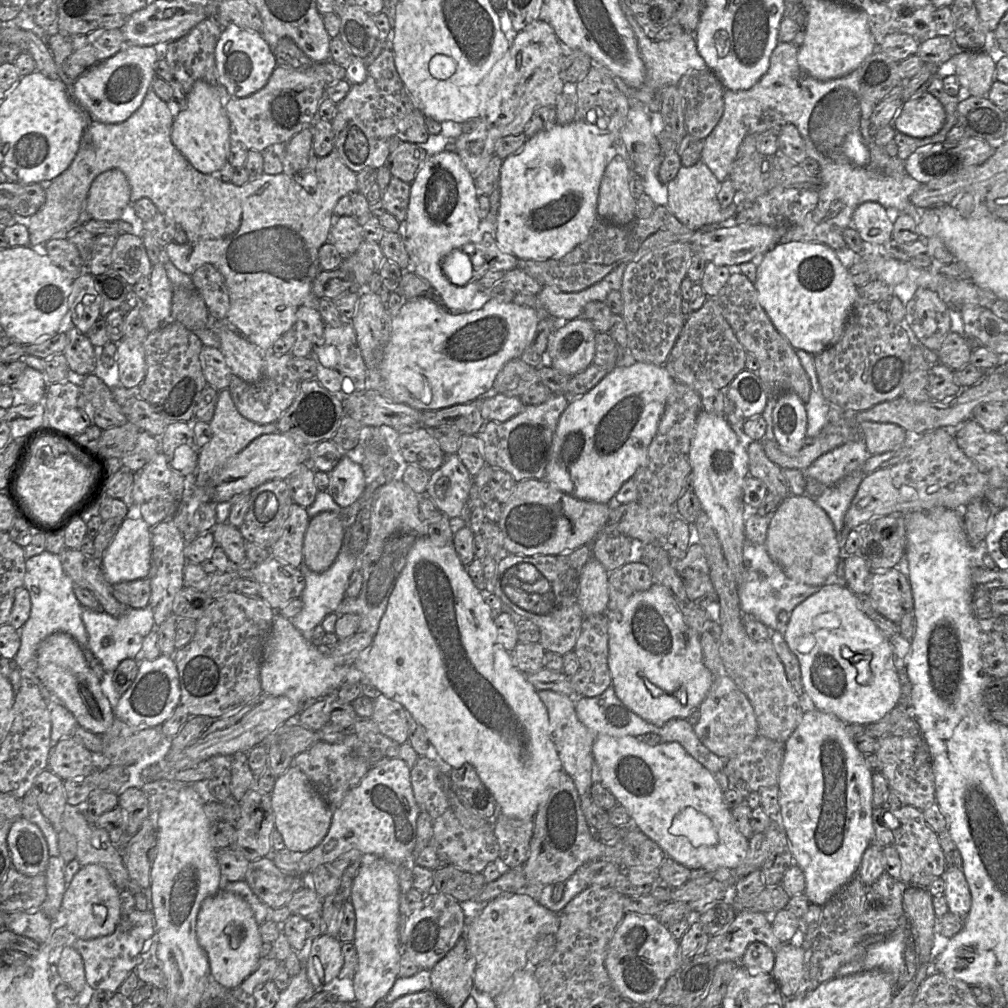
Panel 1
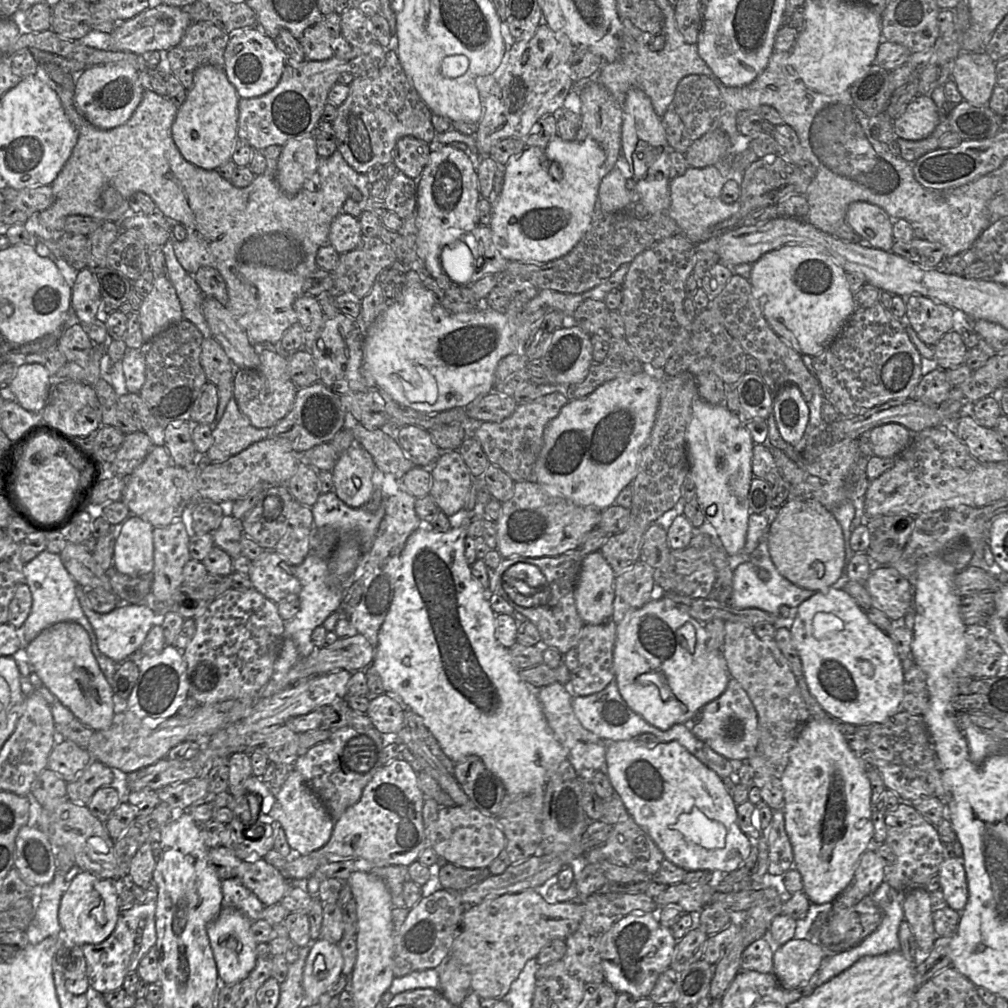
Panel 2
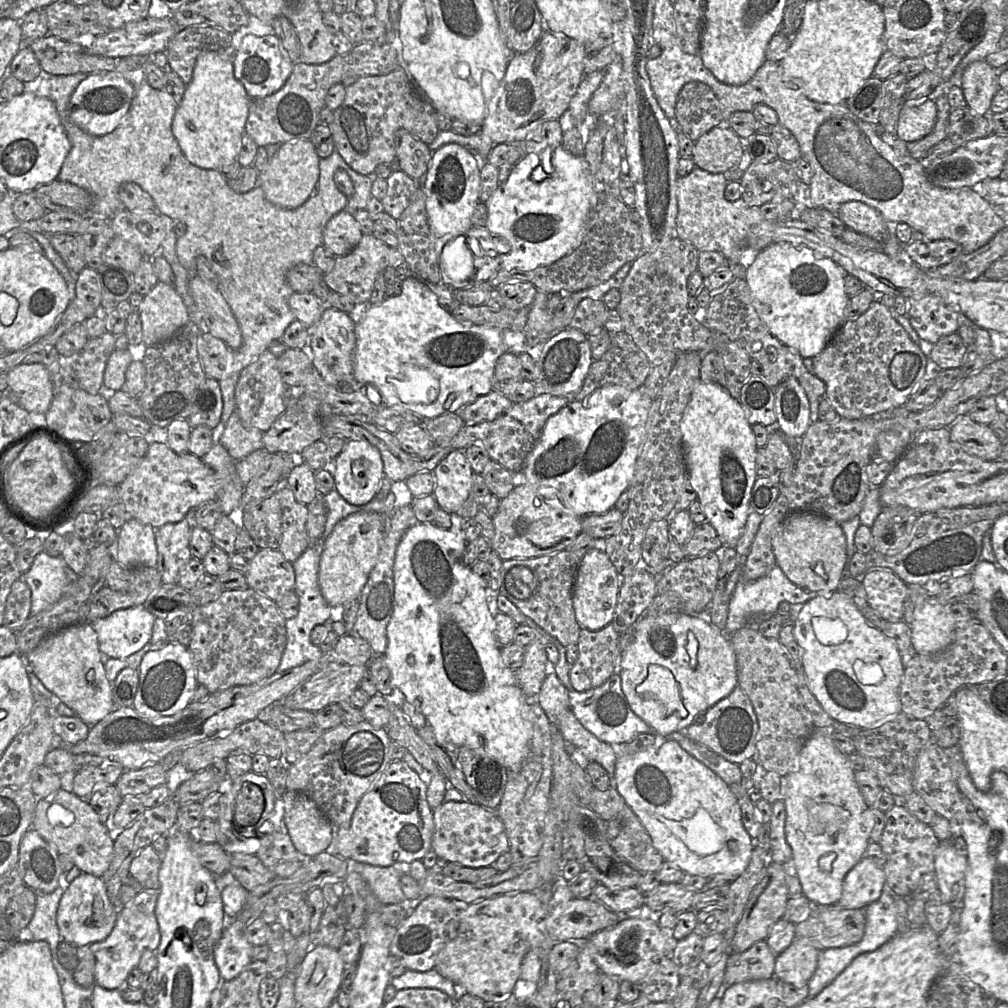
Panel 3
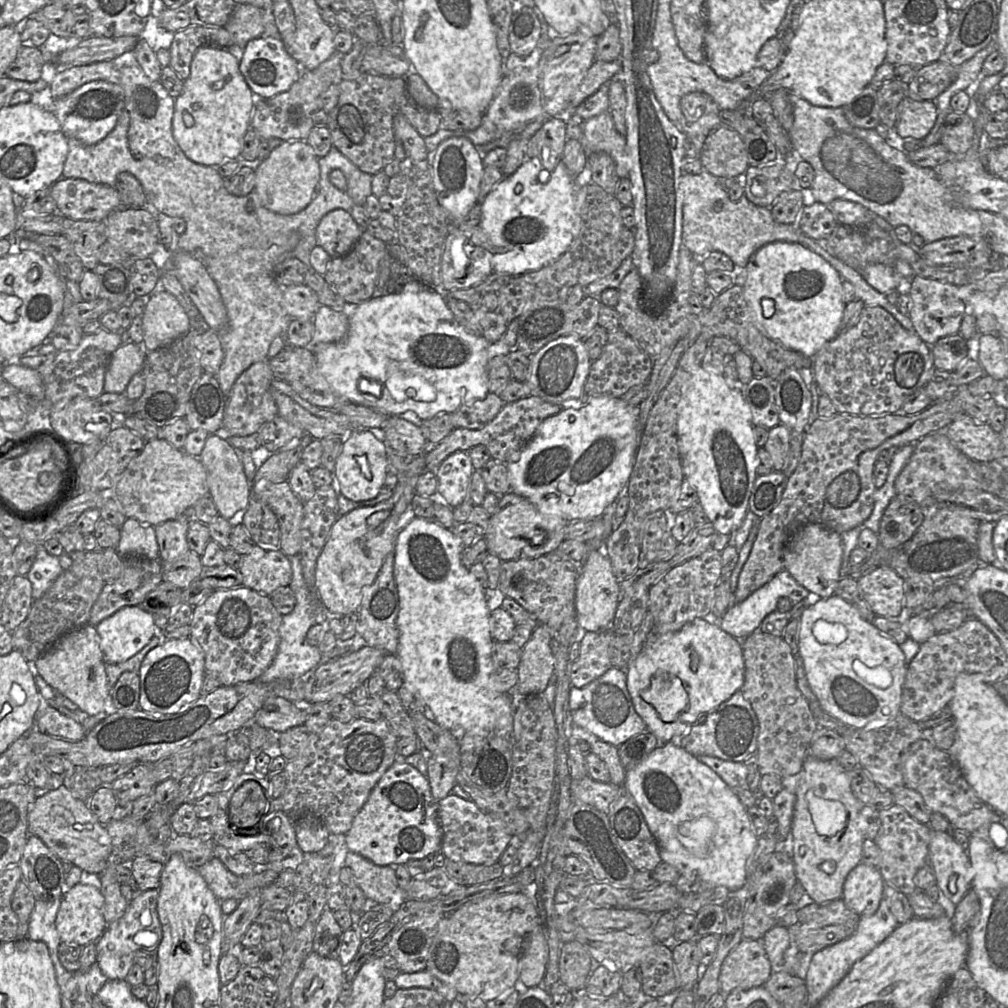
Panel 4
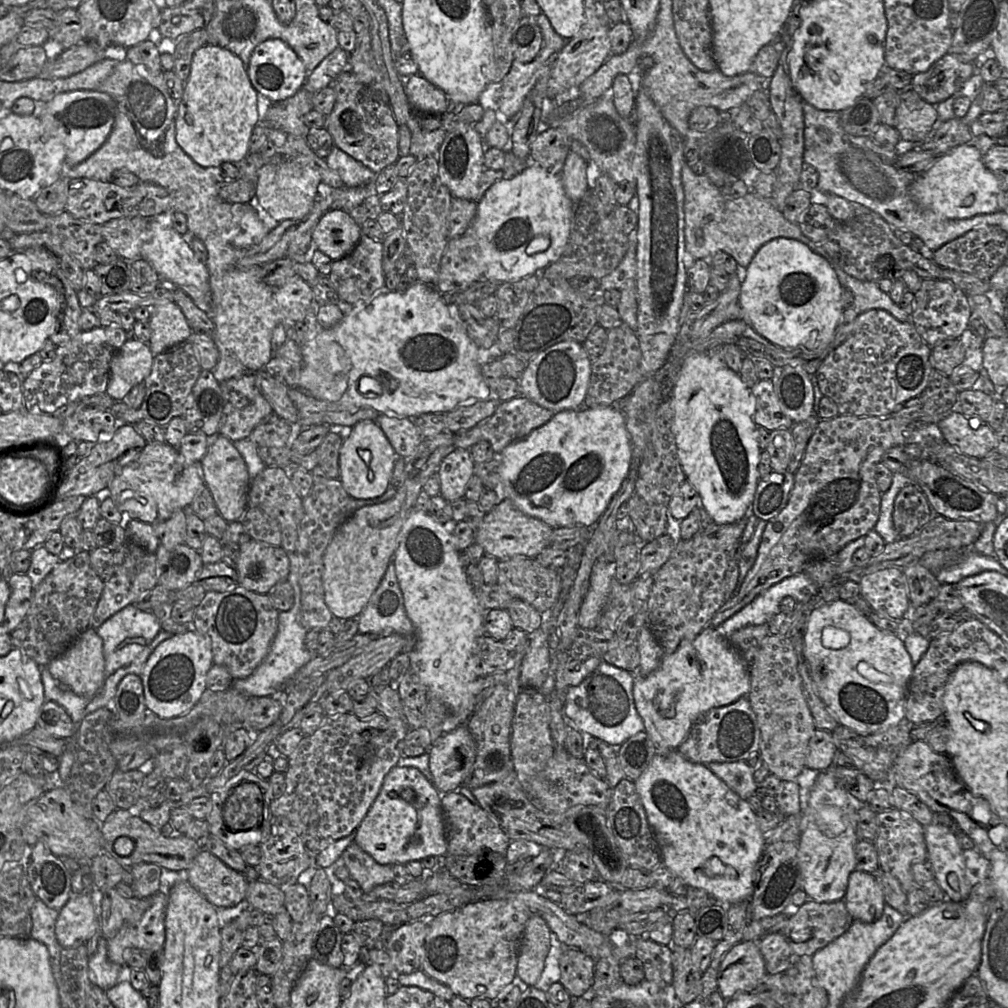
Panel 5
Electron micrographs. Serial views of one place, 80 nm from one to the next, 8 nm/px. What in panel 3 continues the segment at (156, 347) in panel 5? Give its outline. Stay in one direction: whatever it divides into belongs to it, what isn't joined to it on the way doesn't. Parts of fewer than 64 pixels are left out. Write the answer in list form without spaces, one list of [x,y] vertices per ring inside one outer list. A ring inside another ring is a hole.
[[[161,281],[143,297],[138,314],[147,347],[169,339],[189,322],[187,307],[175,287]]]

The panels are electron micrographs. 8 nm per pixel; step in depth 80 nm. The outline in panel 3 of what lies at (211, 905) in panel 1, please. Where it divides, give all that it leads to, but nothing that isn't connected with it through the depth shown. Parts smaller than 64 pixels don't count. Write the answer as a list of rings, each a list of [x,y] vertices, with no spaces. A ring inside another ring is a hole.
[[[227,922],[214,948],[214,961],[224,981],[234,979],[252,962],[251,950],[240,925]]]

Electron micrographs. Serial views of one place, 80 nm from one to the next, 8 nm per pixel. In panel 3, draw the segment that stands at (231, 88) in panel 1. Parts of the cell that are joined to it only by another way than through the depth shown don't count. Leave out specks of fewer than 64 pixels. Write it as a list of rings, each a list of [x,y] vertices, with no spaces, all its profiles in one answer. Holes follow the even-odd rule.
[[[246,35],[233,56],[235,78],[243,85],[251,99],[272,95],[283,87],[292,73],[294,64],[275,35]]]

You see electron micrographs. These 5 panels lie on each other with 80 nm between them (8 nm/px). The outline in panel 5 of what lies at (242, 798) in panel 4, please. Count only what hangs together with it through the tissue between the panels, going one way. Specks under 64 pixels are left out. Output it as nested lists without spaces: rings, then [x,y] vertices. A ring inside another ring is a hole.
[[[253,781],[230,790],[223,802],[225,824],[236,831],[258,828],[263,822],[263,811],[263,792]]]

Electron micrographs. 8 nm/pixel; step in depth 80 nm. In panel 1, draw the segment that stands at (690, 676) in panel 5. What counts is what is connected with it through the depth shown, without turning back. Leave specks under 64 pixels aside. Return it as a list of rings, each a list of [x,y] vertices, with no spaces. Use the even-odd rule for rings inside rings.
[[[654,583],[648,590],[634,594],[618,611],[608,612],[608,667],[611,685],[620,701],[632,712],[656,726],[671,719],[687,719],[700,706],[711,689],[714,675],[703,662],[700,635],[684,621],[667,589]]]

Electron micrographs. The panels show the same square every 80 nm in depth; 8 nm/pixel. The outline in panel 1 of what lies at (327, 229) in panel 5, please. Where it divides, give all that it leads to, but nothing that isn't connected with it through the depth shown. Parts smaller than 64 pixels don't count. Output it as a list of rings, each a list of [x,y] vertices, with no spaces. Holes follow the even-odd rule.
[[[353,215],[335,217],[327,242],[332,243],[343,258],[355,253],[363,240],[363,228]]]

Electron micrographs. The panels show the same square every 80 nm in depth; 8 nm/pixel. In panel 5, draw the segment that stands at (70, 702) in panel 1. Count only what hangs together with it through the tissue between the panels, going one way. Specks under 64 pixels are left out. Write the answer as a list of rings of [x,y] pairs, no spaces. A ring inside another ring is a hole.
[[[87,628],[47,668],[54,679],[75,694],[88,699],[95,697],[106,679],[103,641],[96,629]]]

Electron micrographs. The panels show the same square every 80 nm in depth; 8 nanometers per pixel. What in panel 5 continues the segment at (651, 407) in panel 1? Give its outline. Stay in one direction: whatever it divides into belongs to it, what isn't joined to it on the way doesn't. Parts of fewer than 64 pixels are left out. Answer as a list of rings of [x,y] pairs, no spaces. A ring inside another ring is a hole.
[[[613,406],[589,407],[584,411],[564,410],[555,413],[547,423],[533,430],[528,436],[506,446],[497,457],[500,461],[498,502],[500,499],[507,498],[511,500],[515,507],[521,512],[543,521],[553,529],[579,526],[590,530],[603,515],[610,500],[620,489],[629,472],[632,458],[632,444],[626,428],[625,416],[620,410]]]

